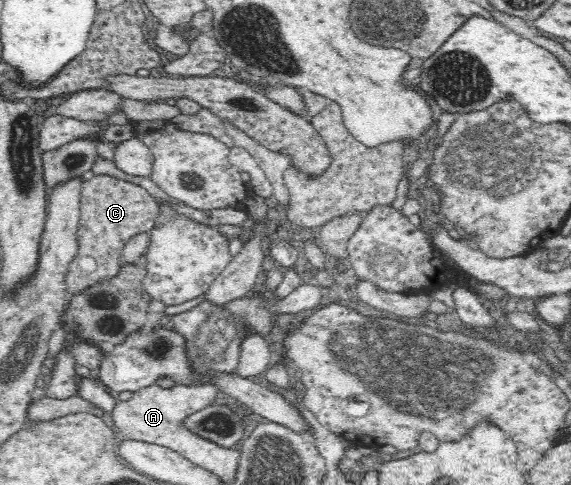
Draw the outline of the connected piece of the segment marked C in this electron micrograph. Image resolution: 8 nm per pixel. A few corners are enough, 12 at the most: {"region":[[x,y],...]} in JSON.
{"region":[[83,181],[70,297],[117,276],[160,207],[142,186]]}

